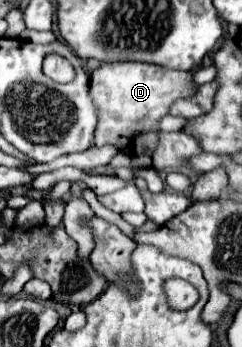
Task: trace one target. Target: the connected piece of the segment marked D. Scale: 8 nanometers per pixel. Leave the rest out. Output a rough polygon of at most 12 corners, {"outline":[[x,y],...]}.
{"outline":[[100,63],[94,145],[152,155],[160,119],[192,97],[192,73]]}

